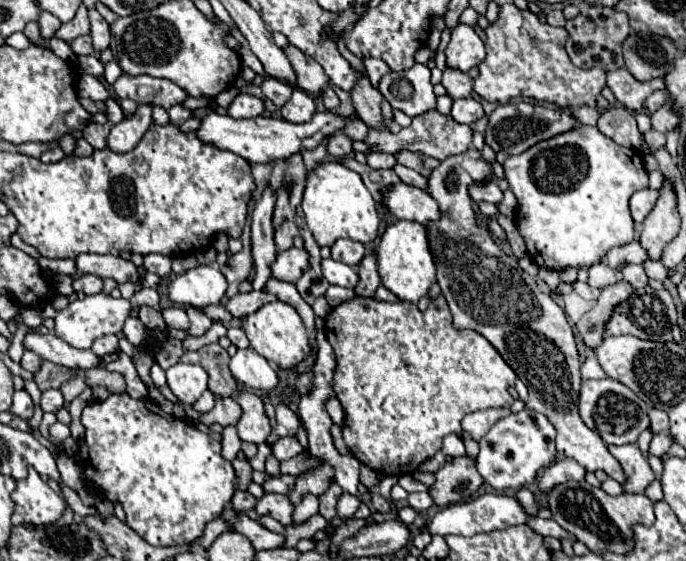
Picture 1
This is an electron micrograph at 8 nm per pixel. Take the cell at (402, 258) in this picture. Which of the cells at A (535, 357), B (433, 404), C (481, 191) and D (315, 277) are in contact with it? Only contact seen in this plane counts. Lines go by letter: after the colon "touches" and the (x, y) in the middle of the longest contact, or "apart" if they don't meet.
A: touches (431, 253)
B: touches (409, 301)
C: apart
D: apart

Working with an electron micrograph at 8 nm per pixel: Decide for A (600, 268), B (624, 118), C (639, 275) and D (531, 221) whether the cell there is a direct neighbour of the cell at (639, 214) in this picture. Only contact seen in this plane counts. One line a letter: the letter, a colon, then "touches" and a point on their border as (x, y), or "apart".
A: apart
B: apart
C: apart
D: touches (629, 206)

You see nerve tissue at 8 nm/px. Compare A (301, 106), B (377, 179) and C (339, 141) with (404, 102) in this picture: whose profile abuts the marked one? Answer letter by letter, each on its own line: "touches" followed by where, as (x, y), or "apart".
A: apart
B: apart
C: apart

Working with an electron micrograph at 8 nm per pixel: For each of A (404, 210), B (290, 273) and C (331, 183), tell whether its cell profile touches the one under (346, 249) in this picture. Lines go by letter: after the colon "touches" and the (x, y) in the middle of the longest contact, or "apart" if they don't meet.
A: apart
B: apart
C: touches (348, 238)

